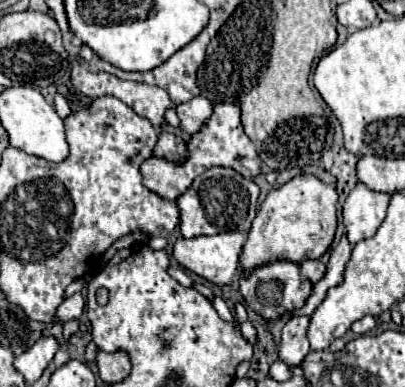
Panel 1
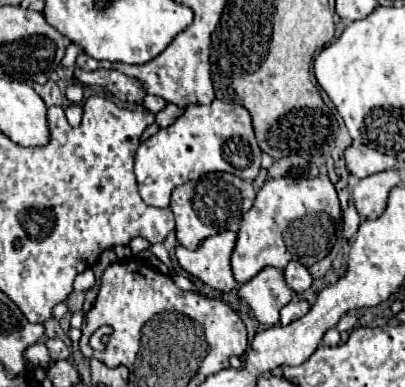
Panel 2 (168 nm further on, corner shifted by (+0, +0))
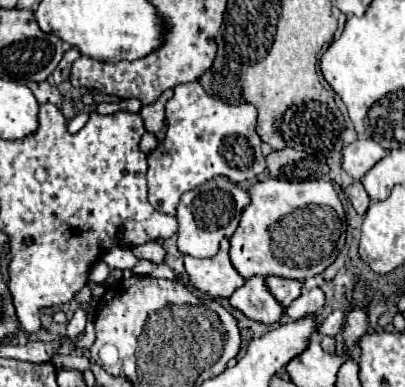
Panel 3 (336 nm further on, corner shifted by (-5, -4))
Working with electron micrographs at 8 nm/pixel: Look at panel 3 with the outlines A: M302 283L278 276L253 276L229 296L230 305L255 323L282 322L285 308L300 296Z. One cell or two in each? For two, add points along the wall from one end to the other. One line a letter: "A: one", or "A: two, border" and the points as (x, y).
A: two, border (264, 277), (263, 281), (266, 288), (284, 309)

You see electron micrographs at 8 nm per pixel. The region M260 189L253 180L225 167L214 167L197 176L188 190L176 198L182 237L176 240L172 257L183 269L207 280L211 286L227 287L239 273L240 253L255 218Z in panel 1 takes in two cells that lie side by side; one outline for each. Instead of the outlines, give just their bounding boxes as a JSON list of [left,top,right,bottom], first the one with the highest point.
[[176,167,260,238],[172,231,246,287]]

